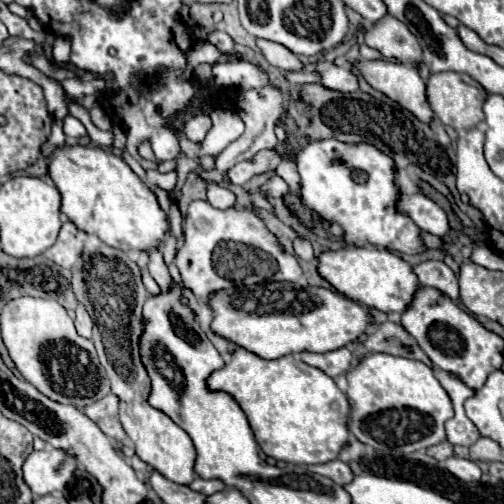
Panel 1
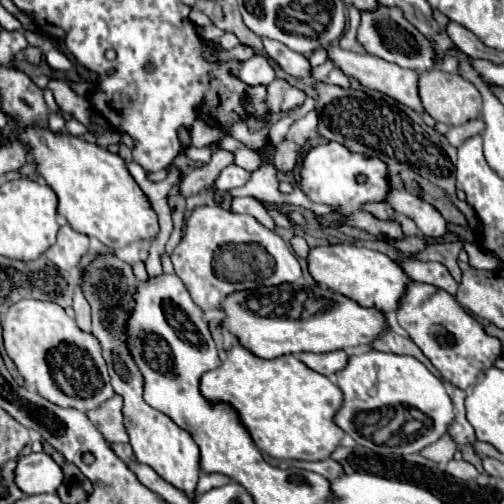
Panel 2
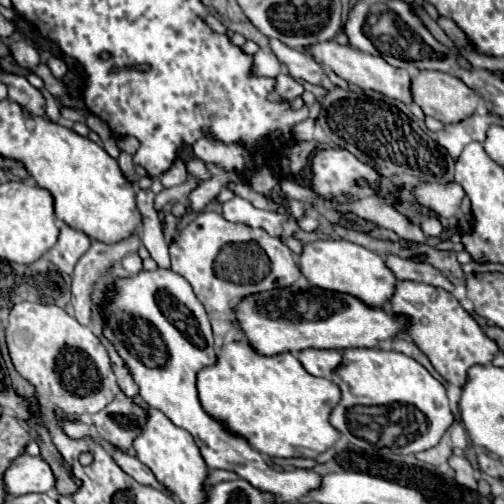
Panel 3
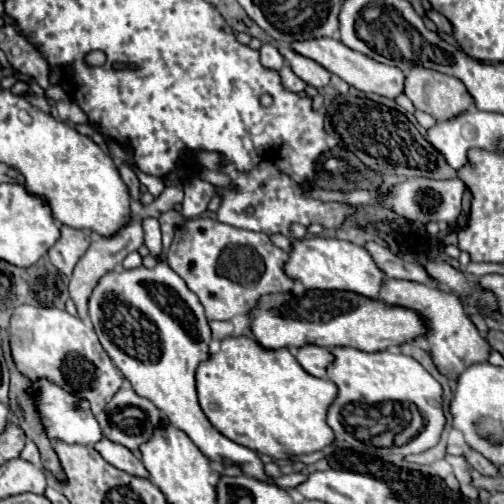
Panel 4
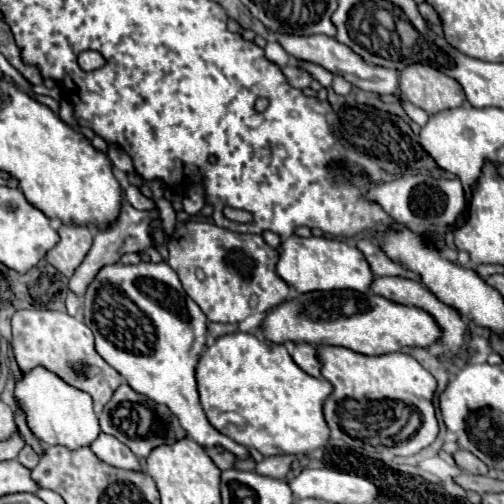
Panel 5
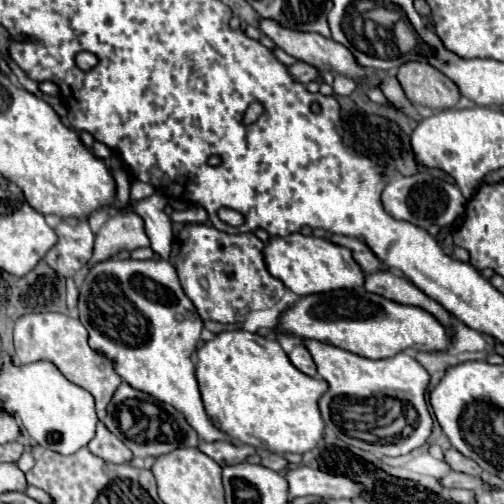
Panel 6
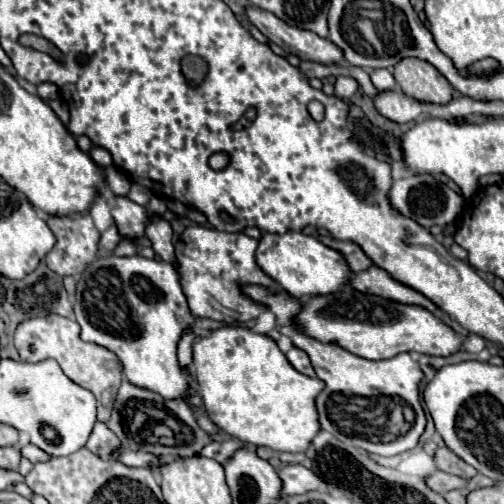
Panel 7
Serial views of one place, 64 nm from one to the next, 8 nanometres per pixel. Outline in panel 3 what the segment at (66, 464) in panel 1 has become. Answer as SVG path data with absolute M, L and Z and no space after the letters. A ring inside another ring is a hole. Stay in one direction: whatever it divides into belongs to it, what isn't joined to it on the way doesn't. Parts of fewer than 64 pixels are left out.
M22 454L6 470L4 480L8 484L8 494L22 496L30 492L50 492L56 486L54 472L42 456Z

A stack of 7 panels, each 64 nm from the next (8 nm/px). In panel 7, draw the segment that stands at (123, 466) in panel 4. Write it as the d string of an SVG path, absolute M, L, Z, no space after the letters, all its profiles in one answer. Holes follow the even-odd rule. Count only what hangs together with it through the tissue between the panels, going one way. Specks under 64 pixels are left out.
M96 422L94 430L92 430L92 436L88 438L88 444L86 444L86 448L90 452L94 452L94 454L98 454L102 458L112 456L120 446L122 444L120 444L118 436L112 430L108 430L108 426L102 424L102 422Z

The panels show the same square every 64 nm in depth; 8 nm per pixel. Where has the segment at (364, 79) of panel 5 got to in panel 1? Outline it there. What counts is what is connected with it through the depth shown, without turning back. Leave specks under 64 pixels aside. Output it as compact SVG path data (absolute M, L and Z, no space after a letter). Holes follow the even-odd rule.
M372 60L360 62L358 70L372 88L386 94L390 100L412 112L420 122L430 126L434 112L426 98L426 82L416 68L388 60Z

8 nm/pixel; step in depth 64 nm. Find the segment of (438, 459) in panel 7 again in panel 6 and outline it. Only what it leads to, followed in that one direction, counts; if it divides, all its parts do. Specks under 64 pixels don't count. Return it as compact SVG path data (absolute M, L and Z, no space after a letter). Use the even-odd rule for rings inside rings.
M456 448L446 450L444 456L446 456L446 462L452 466L452 470L456 470L456 472L464 472L464 474L472 474L472 476L482 474L482 468L472 458L460 454Z

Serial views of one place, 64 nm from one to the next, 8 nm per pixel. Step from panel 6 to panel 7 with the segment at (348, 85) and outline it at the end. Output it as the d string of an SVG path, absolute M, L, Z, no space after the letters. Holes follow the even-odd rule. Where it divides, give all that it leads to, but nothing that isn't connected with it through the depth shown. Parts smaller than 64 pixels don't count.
M338 76L334 88L336 88L334 94L338 98L350 98L358 90L358 82L352 76Z

